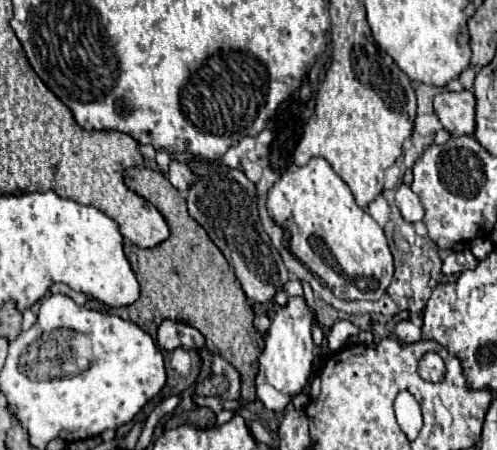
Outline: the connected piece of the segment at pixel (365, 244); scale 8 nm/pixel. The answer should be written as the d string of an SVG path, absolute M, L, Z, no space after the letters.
M313 158L309 164L287 170L281 174L281 178L273 184L267 198L267 210L271 218L281 224L289 234L289 246L291 252L313 272L317 274L337 298L345 300L379 300L393 278L393 256L387 246L387 238L383 234L383 228L357 206L349 186L335 174L335 170L329 166L323 158Z

